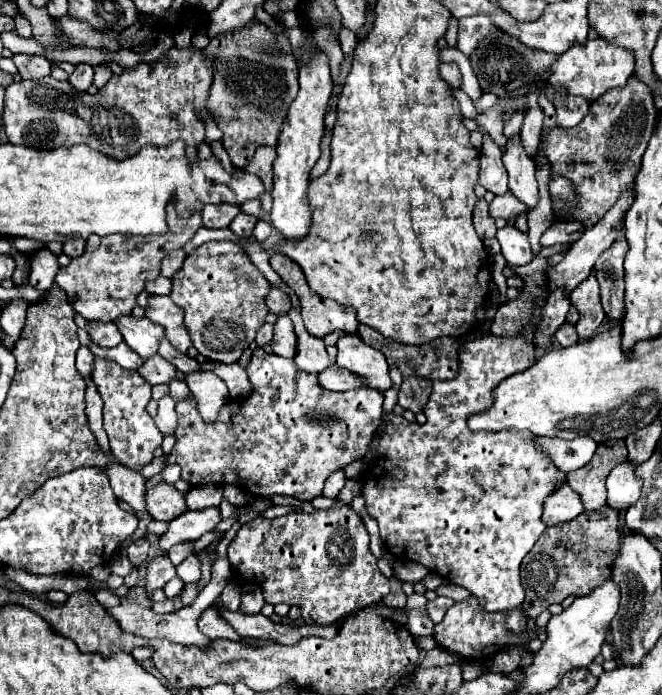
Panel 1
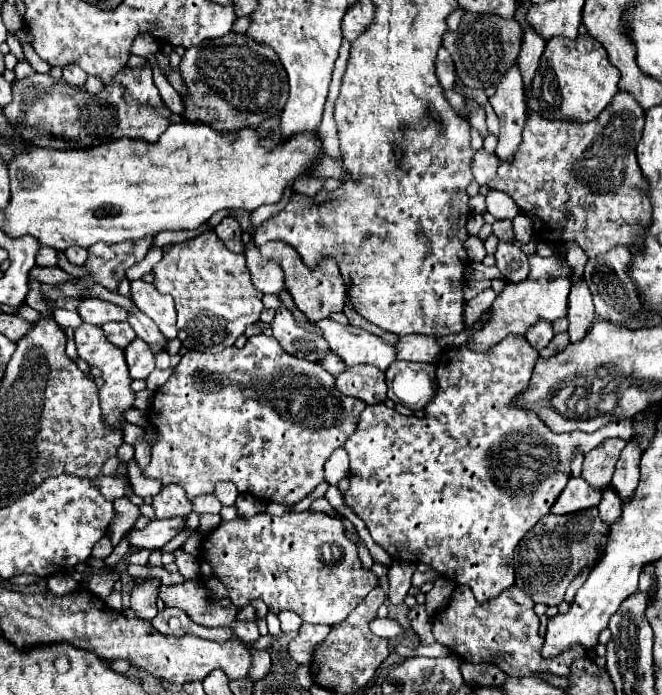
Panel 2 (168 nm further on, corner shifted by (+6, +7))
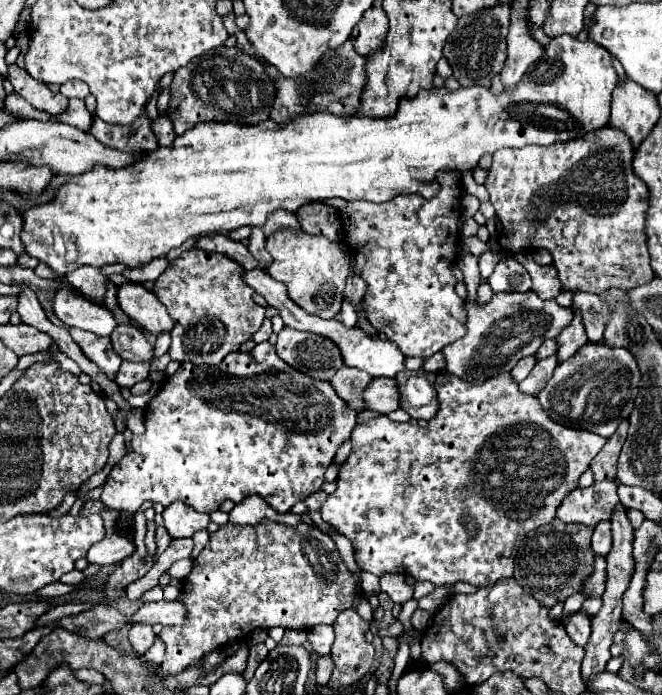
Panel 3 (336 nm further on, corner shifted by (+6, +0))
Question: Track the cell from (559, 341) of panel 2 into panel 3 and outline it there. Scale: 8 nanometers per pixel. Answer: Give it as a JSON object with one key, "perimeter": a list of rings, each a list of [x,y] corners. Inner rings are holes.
{"perimeter":[[[555,356],[539,360],[535,364],[535,368],[531,370],[531,374],[519,384],[519,390],[529,394],[529,396],[537,396],[545,388],[545,384],[549,382],[549,378],[553,376],[555,368],[557,368],[557,358]]]}

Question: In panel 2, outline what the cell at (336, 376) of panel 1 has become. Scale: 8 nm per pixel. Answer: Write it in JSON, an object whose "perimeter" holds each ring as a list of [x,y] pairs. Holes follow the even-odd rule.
{"perimeter":[[[355,365],[347,367],[343,373],[335,375],[335,385],[341,393],[357,397],[367,405],[383,403],[387,397],[385,373],[373,365]]]}

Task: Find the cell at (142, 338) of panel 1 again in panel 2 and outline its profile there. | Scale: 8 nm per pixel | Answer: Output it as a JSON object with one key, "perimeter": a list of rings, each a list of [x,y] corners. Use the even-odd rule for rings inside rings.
{"perimeter":[[[103,299],[81,301],[77,313],[81,315],[81,319],[85,323],[91,323],[91,325],[103,325],[109,321],[127,321],[129,319],[127,309],[123,309],[121,305],[115,305],[111,301],[103,301]]]}

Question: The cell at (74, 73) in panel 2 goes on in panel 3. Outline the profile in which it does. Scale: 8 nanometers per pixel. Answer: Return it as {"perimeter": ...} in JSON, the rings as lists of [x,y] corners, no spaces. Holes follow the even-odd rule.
{"perimeter":[[[71,80],[71,82],[65,82],[61,86],[61,94],[67,96],[67,98],[87,98],[89,96],[89,88],[87,88],[85,82]]]}

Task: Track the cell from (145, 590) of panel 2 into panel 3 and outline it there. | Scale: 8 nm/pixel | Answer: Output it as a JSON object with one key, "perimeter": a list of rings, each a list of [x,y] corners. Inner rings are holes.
{"perimeter":[[[133,624],[131,626],[129,642],[131,642],[133,652],[137,652],[139,656],[145,654],[153,646],[153,640],[155,640],[155,634],[153,634],[149,624]]]}

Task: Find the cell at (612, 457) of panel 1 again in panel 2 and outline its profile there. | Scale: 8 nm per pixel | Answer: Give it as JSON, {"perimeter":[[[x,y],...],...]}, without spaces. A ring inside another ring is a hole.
{"perimeter":[[[607,439],[601,445],[597,445],[595,449],[591,449],[585,455],[581,479],[585,479],[593,489],[605,489],[611,483],[615,463],[617,463],[623,447],[625,447],[625,441]]]}

